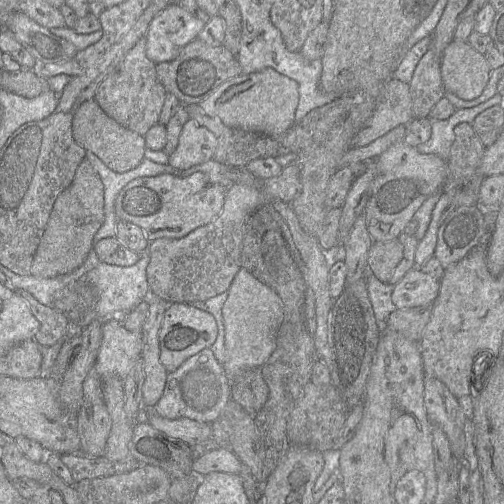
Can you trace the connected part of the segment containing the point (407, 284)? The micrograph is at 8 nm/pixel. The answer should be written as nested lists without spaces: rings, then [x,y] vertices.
[[[414,267],[394,285],[391,300],[397,309],[426,306],[433,304],[439,289],[438,279],[423,272],[420,267]]]

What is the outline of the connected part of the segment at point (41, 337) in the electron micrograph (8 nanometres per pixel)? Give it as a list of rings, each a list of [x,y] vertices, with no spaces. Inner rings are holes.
[[[14,288],[28,303],[32,314],[39,321],[40,327],[34,340],[42,348],[58,348],[69,336],[75,336],[80,327],[73,326],[67,316],[54,308],[41,304],[35,297],[22,289]]]

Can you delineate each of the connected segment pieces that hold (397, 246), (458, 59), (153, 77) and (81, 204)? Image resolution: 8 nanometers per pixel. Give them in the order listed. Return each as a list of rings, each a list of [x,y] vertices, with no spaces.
[[[398,238],[384,242],[373,241],[368,255],[368,273],[388,283],[403,258],[403,252],[404,247]]]
[[[454,39],[441,56],[445,91],[463,100],[475,99],[483,92],[491,70],[485,56],[465,41]]]
[[[141,38],[105,76],[93,99],[117,123],[144,137],[159,122],[166,94],[157,78],[156,64],[146,56],[146,38]]]
[[[85,158],[78,166],[71,185],[56,199],[31,266],[31,275],[52,278],[77,269],[92,248],[93,238],[104,222],[104,185]]]

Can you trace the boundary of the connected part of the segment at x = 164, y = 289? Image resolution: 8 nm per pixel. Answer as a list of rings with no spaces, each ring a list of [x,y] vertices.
[[[293,164],[284,167],[277,177],[260,180],[258,186],[234,183],[228,188],[223,209],[215,220],[182,238],[152,240],[146,251],[150,292],[171,303],[204,301],[227,292],[241,269],[241,247],[248,218],[269,200],[291,203],[301,190],[300,173],[300,167]]]

